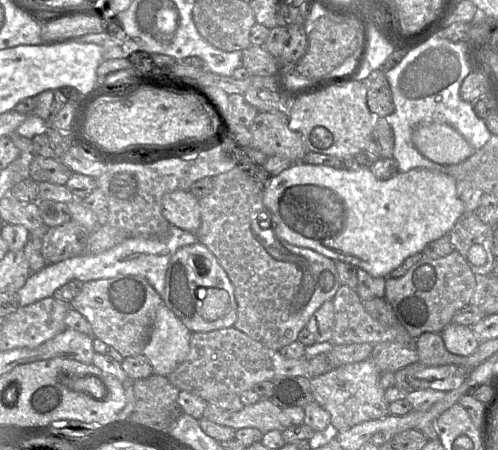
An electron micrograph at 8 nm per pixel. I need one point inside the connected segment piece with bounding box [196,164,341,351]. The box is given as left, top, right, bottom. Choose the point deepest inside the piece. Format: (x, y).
(278, 286)

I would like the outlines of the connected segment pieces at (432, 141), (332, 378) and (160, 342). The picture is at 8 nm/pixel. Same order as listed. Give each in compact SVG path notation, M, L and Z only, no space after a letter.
M419 123L412 142L424 157L440 165L460 163L476 152L455 128L444 123Z
M371 360L339 365L331 371L310 379L314 400L330 415L331 432L346 431L362 422L388 415L388 403L378 382L379 371Z
M162 303L157 308L153 330L142 355L148 359L155 374L168 376L186 358L190 337L187 327Z

